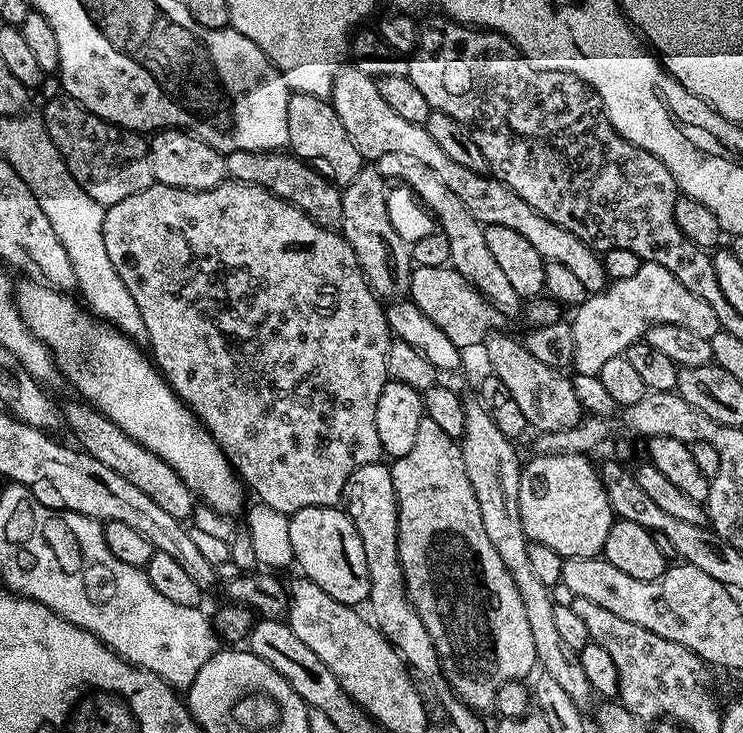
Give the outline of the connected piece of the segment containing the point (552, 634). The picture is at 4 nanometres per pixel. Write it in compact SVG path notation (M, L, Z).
M470 402L464 404L465 410L465 430L462 439L459 441L460 457L464 459L464 469L470 478L470 486L474 486L474 496L478 498L478 510L482 510L482 526L486 526L486 534L490 537L490 542L494 545L494 550L498 550L498 556L502 562L506 562L506 570L510 570L510 578L514 578L514 586L518 586L518 594L522 598L522 606L526 606L526 619L530 621L530 634L534 637L534 648L536 650L536 663L550 678L555 678L562 690L572 701L574 706L581 710L588 710L593 707L594 693L587 680L585 672L582 670L580 653L570 650L566 646L566 641L562 639L562 633L558 631L558 626L554 623L554 597L551 596L549 585L543 584L534 575L534 569L530 566L530 558L526 554L530 543L524 534L524 527L520 521L520 511L518 510L518 490L520 489L520 470L522 460L516 457L516 448L513 441L490 418L490 414L485 410L483 404Z

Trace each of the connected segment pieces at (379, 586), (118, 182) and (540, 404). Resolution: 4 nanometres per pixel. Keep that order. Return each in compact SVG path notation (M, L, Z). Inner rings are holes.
M387 463L363 464L350 474L342 497L343 511L354 522L362 538L362 550L366 550L366 562L370 574L371 619L389 644L400 653L408 666L424 680L441 683L440 656L430 638L430 630L418 618L416 608L408 600L408 589L404 586L404 571L398 554L398 526L396 525L396 491L392 481L392 470Z
M74 98L52 100L44 108L42 119L48 136L54 142L58 154L66 162L70 174L94 198L105 206L122 202L138 190L146 190L154 183L148 157L148 140L139 132L119 128L83 108Z
M496 330L485 339L482 351L487 355L489 371L502 379L506 390L513 395L521 408L529 427L539 433L557 432L574 426L583 417L584 411L576 395L571 377L559 368L536 360L523 342L507 336L504 330Z

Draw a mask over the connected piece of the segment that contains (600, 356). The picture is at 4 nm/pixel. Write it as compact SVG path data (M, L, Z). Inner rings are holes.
M651 262L641 263L630 278L611 281L603 292L593 292L583 304L575 305L570 323L573 330L571 367L579 374L599 376L602 362L623 354L632 344L641 343L642 337L653 324L673 324L690 330L694 336L712 337L720 331L718 314L690 294L666 266Z

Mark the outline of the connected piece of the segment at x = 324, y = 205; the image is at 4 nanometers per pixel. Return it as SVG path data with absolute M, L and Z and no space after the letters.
M234 150L225 155L224 161L228 171L227 179L237 180L243 184L256 184L259 188L265 188L270 194L302 210L316 224L321 224L324 228L335 229L343 221L343 191L330 183L325 176L315 172L305 160L300 160L284 150L275 152Z

